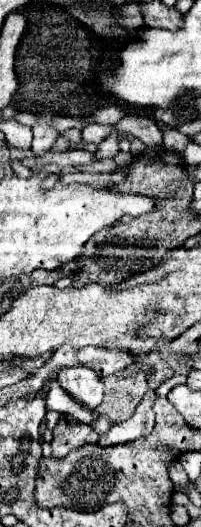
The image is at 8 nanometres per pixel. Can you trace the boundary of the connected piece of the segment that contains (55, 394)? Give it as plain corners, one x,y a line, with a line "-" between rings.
56,379
52,383
48,383
48,391
44,389
42,397
44,397
44,401
48,397
48,409
64,413
64,415
72,415
74,419
78,419
82,423
92,423
98,417
96,411
88,411
88,407
80,407
80,403
76,403
76,399
72,399
72,395
68,395

